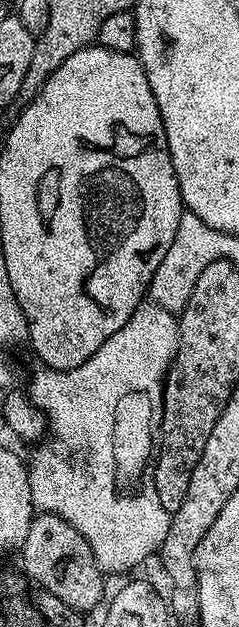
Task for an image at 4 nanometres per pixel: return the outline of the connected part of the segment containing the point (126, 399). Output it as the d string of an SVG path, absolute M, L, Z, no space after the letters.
M151 301L143 302L137 306L135 313L131 313L127 325L123 325L123 329L119 329L119 333L111 333L111 337L107 337L107 341L103 341L103 345L99 345L99 349L95 349L95 353L91 353L91 357L87 357L87 361L83 361L83 365L70 371L56 371L42 366L41 371L34 373L33 380L29 383L29 389L27 388L30 402L41 411L47 424L47 438L37 447L42 446L34 453L33 460L29 459L27 463L31 501L38 512L46 515L58 515L63 517L63 521L67 521L67 525L75 525L75 529L83 535L87 545L91 545L91 553L95 557L95 561L105 573L129 571L132 567L139 566L144 559L149 559L152 555L154 558L155 553L160 552L163 537L167 537L171 513L167 509L163 509L163 505L159 505L159 493L155 493L151 468L155 462L155 436L161 425L165 374L169 371L177 352L178 330L179 319L174 312L167 311Z

